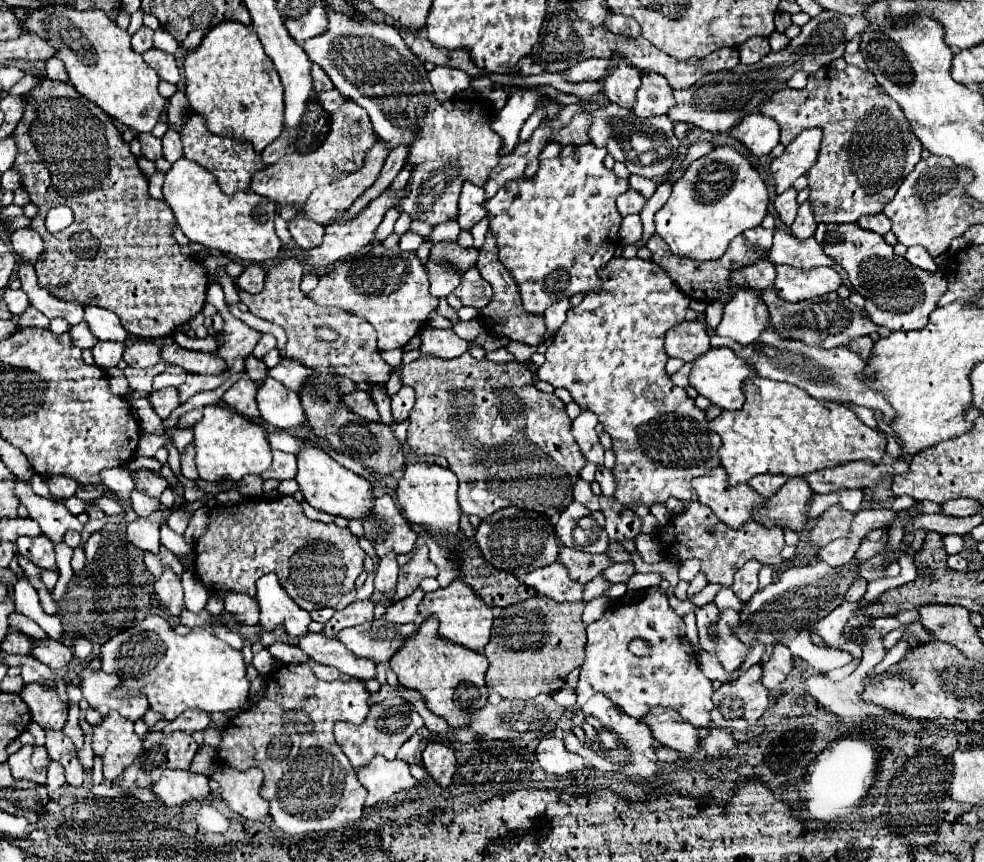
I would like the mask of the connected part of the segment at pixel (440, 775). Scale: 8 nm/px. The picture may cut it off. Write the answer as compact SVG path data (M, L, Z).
M429 743L423 751L423 767L435 779L435 783L443 789L451 785L451 777L455 773L455 753L451 747L441 743Z

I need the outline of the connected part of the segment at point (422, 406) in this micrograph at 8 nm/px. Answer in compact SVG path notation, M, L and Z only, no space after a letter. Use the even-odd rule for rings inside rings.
M469 353L445 361L445 359L425 359L425 355L409 365L401 365L399 367L399 377L401 377L401 385L409 385L415 389L415 407L413 407L413 415L409 419L409 435L407 435L407 443L411 447L411 451L417 457L423 455L435 455L435 457L445 457L449 461L449 469L459 477L459 505L463 509L463 513L467 515L477 515L481 519L493 515L499 509L505 507L519 507L521 509L521 491L517 491L517 487L521 487L521 483L537 483L537 479L525 479L525 475L533 475L533 471L541 471L541 475L557 475L557 483L565 483L565 475L569 475L569 483L577 483L581 469L585 467L585 461L581 459L581 451L571 435L571 419L565 413L565 403L561 399L557 399L553 393L541 393L533 387L533 375L525 369L525 365L521 363L493 363L493 361L477 361L475 357L471 357Z

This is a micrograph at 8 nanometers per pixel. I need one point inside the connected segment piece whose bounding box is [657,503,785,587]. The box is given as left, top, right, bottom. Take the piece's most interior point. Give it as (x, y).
(695, 533)

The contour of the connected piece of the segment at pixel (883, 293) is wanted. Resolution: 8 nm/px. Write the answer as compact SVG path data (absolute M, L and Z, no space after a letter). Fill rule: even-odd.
M819 223L815 239L821 243L823 251L847 271L855 291L863 295L867 315L875 325L903 331L923 329L929 321L929 313L937 307L939 297L947 291L945 275L913 267L907 259L897 257L881 235L859 229L857 223Z

